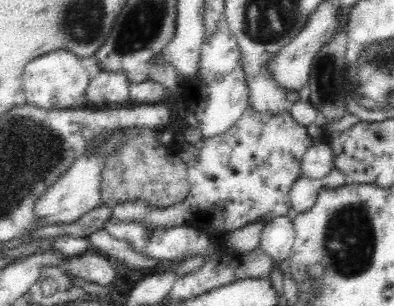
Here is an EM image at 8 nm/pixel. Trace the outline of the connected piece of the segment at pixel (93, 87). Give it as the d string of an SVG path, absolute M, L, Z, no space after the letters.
M102 71L90 78L85 97L90 106L115 106L129 100L126 74L120 71Z

